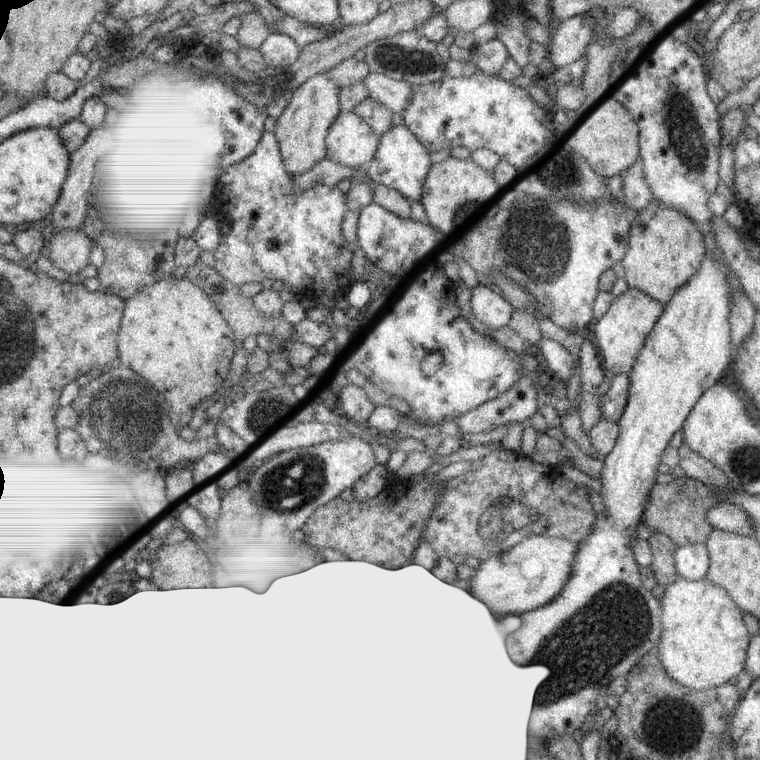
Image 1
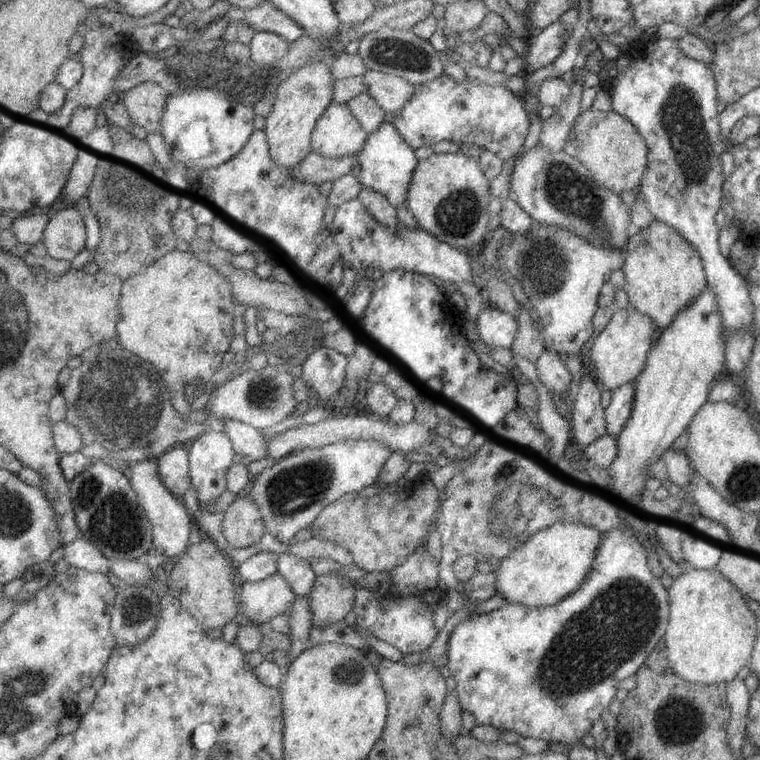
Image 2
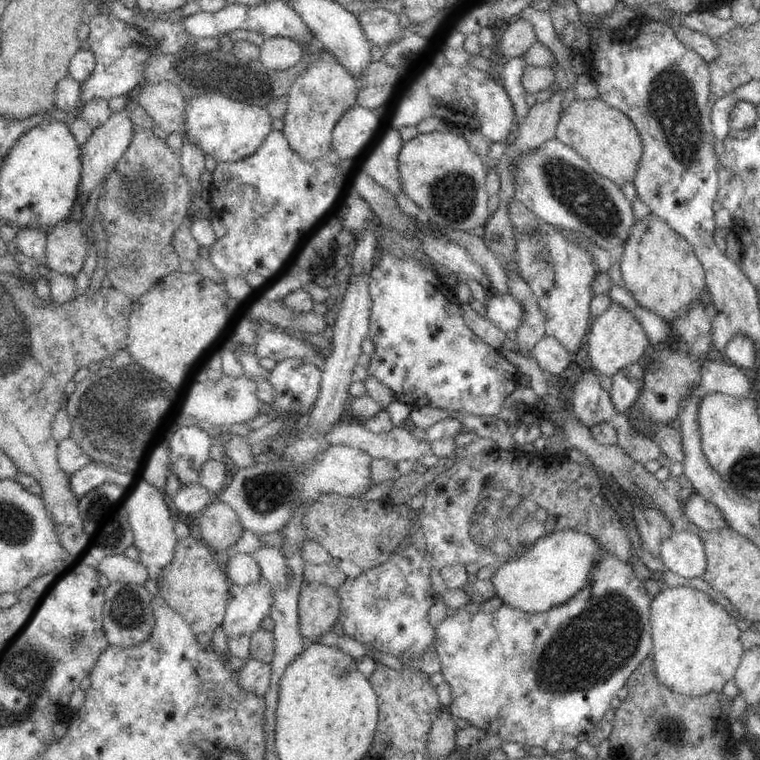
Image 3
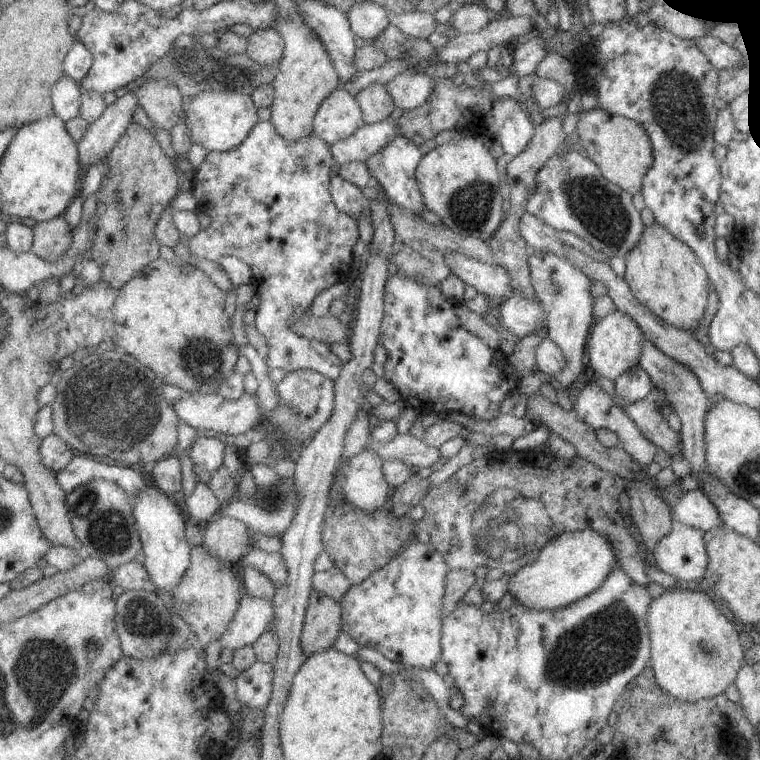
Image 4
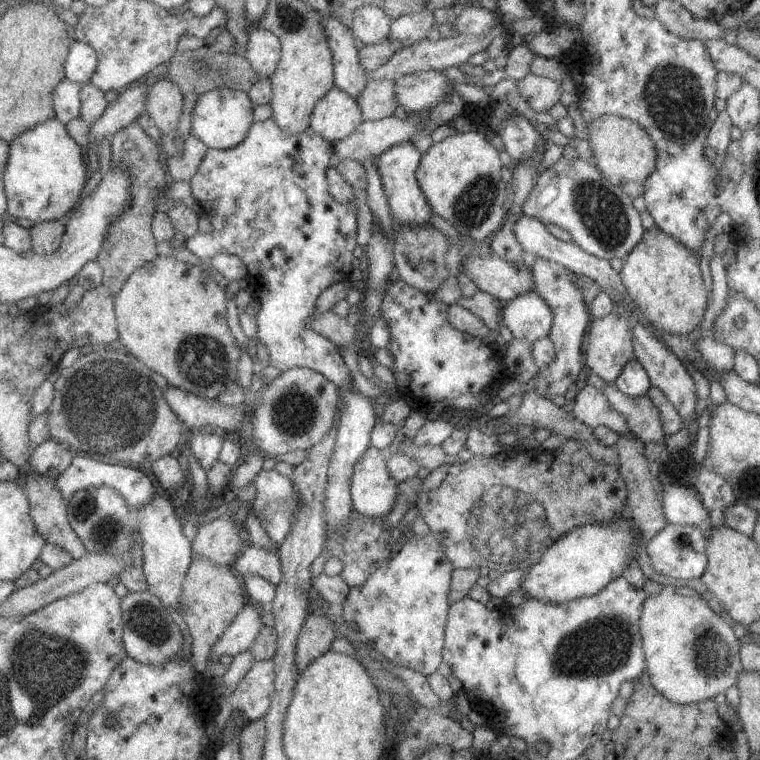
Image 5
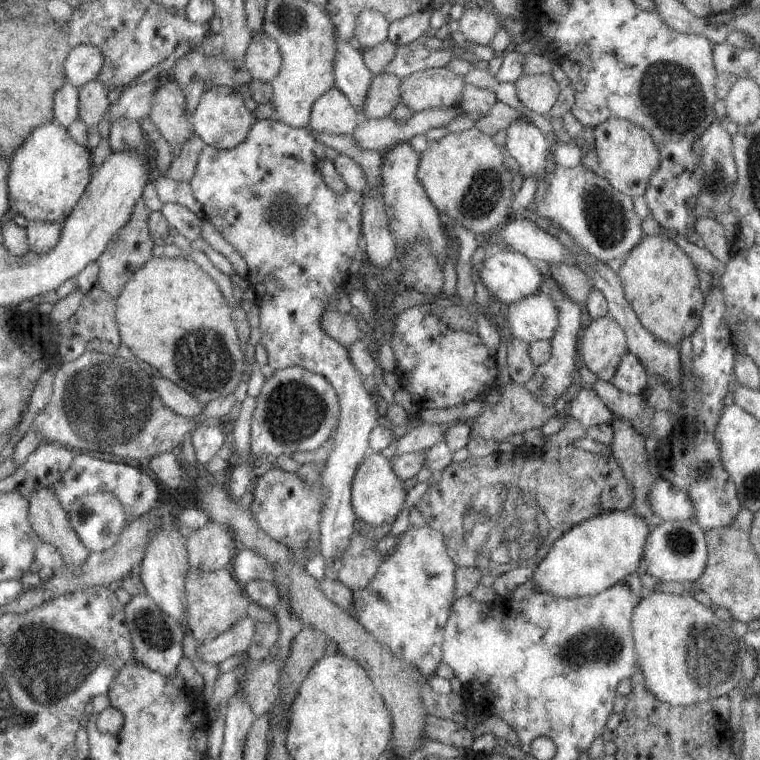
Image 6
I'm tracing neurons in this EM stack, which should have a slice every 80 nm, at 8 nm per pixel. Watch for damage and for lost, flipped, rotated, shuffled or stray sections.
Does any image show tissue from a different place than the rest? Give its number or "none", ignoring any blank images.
none

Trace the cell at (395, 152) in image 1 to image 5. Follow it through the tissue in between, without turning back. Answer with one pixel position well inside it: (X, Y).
(396, 167)

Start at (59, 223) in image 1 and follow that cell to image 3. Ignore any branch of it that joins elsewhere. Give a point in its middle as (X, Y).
(99, 156)

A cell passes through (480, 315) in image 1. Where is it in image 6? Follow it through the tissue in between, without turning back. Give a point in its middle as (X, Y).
(534, 319)

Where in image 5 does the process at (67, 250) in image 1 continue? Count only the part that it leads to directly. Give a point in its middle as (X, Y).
(48, 238)

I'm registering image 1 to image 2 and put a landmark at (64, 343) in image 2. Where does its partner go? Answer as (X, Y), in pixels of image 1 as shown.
(66, 356)

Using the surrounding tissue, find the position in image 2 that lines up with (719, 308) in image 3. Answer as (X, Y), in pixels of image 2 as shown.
(718, 318)

